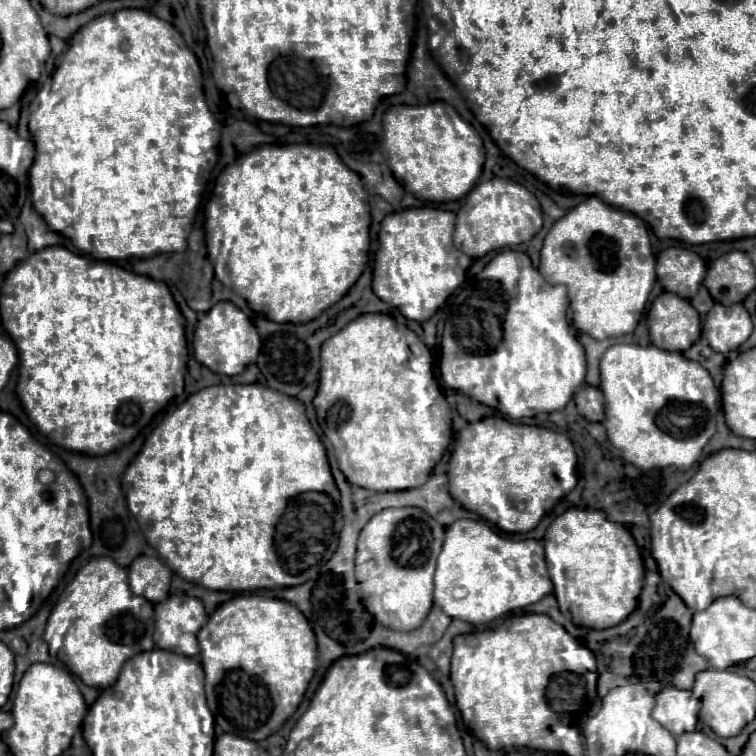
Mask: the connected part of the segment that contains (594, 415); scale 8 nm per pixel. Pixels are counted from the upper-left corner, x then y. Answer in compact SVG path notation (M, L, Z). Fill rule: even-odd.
M582 384L574 394L574 402L576 402L578 414L584 416L586 420L590 420L590 422L604 420L604 396L602 396L600 388Z

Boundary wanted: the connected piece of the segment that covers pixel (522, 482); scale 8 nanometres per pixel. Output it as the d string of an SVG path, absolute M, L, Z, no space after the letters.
M490 416L458 432L448 462L448 490L456 502L498 530L528 532L576 486L576 465L573 443L564 434Z

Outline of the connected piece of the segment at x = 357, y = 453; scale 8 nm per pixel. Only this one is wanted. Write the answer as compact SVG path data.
M381 313L354 318L322 344L320 384L312 404L316 408L318 424L332 442L338 466L350 484L376 492L418 488L428 480L434 466L448 450L453 438L452 408L434 378L433 358L428 350L407 326Z

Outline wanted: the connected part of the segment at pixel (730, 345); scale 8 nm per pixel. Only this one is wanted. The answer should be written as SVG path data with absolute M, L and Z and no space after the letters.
M714 304L704 322L704 336L714 352L728 354L752 334L752 318L742 304Z

